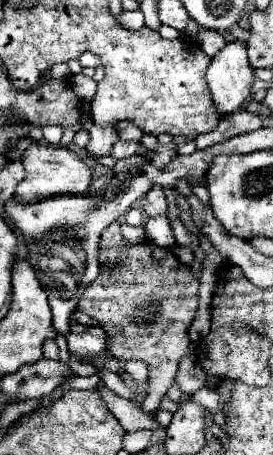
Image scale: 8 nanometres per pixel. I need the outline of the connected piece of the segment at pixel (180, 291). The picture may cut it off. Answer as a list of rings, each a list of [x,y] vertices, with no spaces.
[[[113,222],[103,234],[101,234],[101,246],[121,246],[127,244],[127,258],[125,264],[119,266],[115,272],[107,272],[103,268],[103,272],[99,272],[97,280],[83,292],[81,300],[79,300],[79,310],[93,316],[95,320],[101,322],[103,330],[107,332],[107,344],[109,344],[109,356],[115,360],[129,361],[140,360],[147,364],[149,368],[149,386],[147,386],[147,394],[141,402],[141,410],[147,414],[153,414],[159,410],[161,400],[167,396],[167,390],[171,388],[171,384],[175,382],[175,374],[179,368],[179,362],[191,354],[189,344],[191,340],[187,338],[187,330],[191,326],[191,322],[197,316],[197,300],[199,300],[199,280],[195,276],[195,272],[187,266],[183,266],[171,250],[161,248],[153,242],[137,242],[131,244],[127,242],[121,232],[119,232],[119,224]]]

